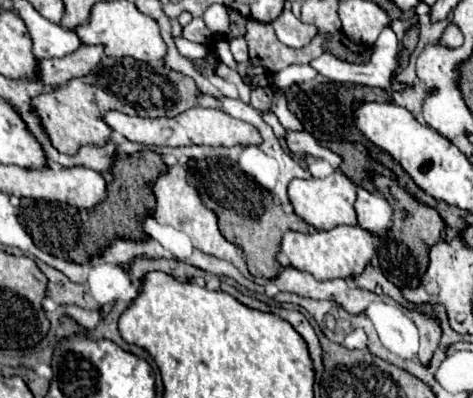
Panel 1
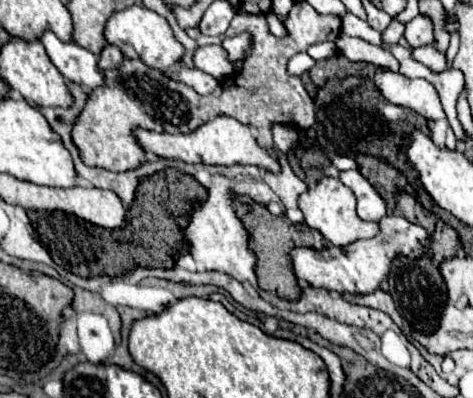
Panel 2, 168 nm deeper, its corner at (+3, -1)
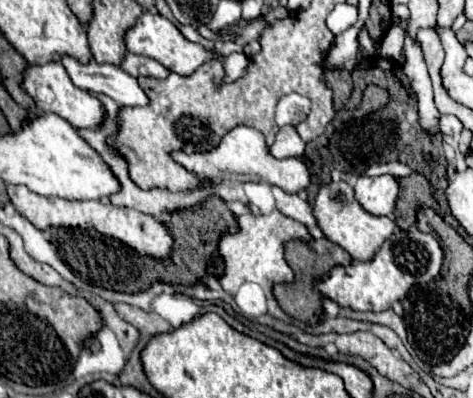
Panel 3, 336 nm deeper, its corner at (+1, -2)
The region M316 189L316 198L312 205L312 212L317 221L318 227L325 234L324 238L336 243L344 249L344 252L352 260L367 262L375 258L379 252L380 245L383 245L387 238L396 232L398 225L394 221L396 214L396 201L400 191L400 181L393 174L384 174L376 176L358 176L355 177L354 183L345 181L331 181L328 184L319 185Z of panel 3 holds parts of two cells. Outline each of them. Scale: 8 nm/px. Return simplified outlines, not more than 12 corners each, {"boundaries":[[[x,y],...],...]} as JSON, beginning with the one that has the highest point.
{"boundaries":[[[393,174],[355,177],[354,191],[371,215],[396,214]],[[353,183],[317,188],[312,212],[324,238],[372,261],[398,229],[371,215]]]}

